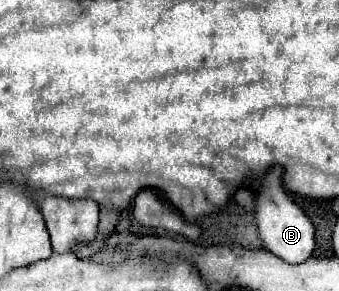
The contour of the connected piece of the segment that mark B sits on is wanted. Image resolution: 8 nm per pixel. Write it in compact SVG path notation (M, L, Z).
M273 168L263 180L261 180L261 188L257 194L257 226L259 226L259 236L265 244L265 248L269 252L273 252L275 256L293 262L293 264L301 264L305 262L313 250L315 250L315 228L311 224L311 220L305 216L305 212L293 202L293 198L283 190L281 186L281 170Z

